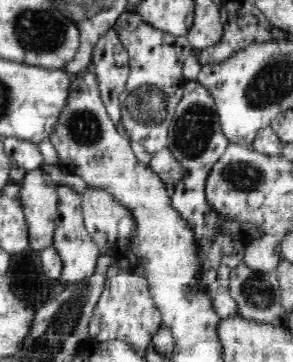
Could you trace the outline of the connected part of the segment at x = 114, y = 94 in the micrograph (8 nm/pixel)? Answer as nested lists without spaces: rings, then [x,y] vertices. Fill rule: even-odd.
[[[111,27],[99,40],[97,40],[96,47],[93,48],[90,68],[97,75],[97,81],[99,81],[100,84],[101,98],[109,116],[112,117],[112,121],[119,126],[120,131],[122,131],[120,124],[120,100],[118,98],[125,88],[130,71],[130,64],[128,50],[123,46],[114,27]]]

